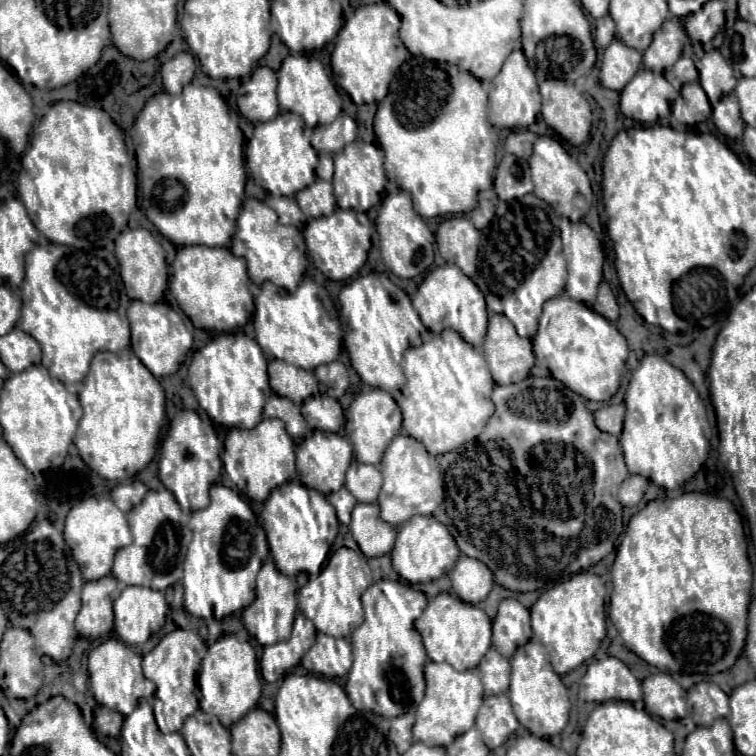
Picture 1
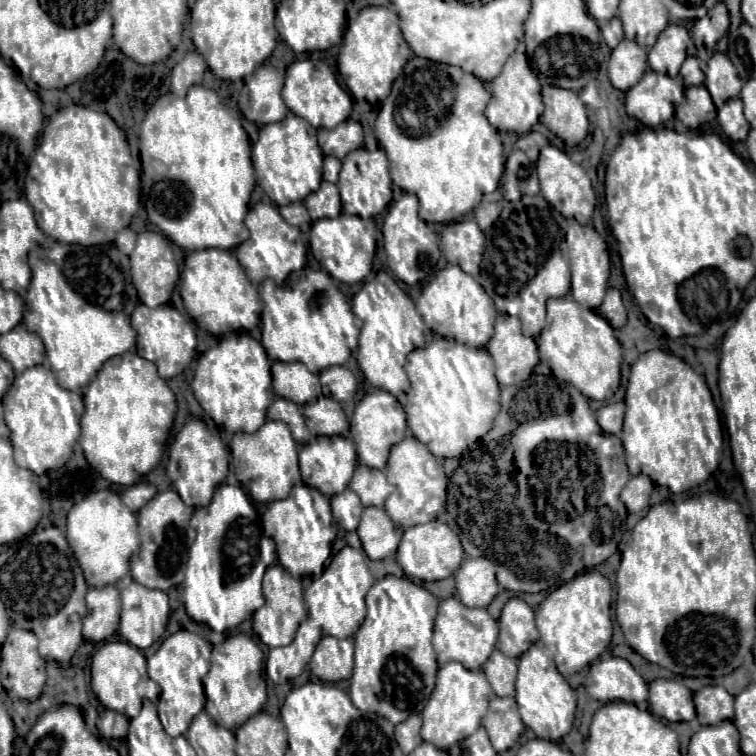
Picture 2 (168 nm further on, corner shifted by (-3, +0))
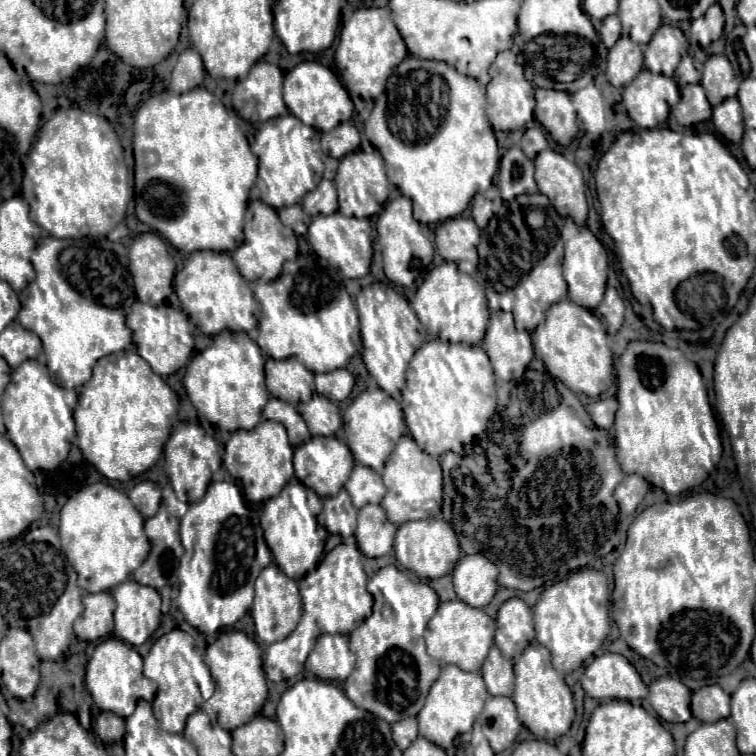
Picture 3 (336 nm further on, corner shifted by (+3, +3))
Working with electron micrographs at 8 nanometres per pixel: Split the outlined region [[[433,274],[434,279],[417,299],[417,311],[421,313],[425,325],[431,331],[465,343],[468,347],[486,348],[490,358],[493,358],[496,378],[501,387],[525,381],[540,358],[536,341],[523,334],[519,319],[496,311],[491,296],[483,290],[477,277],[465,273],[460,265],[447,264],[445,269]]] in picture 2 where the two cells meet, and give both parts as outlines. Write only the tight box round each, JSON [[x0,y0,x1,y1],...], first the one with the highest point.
[[417,264,498,348],[486,311,540,387]]

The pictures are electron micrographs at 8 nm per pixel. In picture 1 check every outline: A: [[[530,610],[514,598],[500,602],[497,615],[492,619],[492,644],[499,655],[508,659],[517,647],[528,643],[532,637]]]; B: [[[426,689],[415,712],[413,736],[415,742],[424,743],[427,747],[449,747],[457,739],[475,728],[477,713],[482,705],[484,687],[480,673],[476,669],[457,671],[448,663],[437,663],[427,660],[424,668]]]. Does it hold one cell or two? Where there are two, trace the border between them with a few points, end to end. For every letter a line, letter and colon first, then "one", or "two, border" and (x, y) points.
A: one
B: one

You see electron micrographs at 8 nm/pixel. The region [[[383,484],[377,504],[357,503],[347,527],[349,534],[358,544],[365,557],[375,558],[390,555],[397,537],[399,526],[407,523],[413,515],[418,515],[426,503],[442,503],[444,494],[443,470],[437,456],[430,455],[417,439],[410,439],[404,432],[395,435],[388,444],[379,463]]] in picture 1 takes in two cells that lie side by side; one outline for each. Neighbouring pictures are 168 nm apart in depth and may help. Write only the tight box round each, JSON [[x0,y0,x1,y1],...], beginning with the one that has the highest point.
[[377,432,444,528],[347,503,397,557]]

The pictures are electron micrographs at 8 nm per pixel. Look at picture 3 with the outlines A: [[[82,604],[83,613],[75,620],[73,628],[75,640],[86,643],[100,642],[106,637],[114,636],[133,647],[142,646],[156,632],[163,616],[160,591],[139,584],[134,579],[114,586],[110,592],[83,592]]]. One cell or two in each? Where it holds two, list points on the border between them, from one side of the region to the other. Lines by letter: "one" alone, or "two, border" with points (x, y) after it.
A: two, border (109, 593), (112, 595), (115, 603), (113, 635)

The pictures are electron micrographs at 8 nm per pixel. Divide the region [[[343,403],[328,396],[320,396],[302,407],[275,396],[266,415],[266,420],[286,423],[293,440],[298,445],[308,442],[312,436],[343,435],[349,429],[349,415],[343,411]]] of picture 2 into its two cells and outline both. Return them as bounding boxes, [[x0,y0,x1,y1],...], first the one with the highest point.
[[302,396,349,436],[266,396,312,445]]

